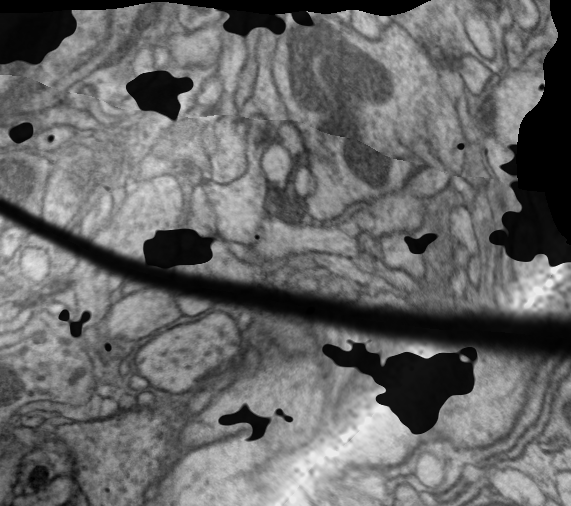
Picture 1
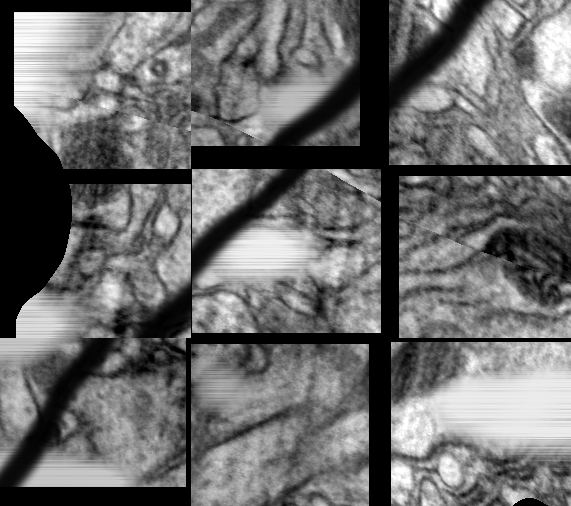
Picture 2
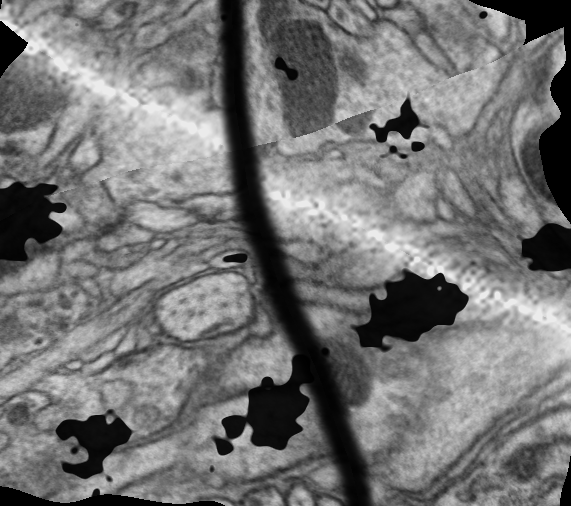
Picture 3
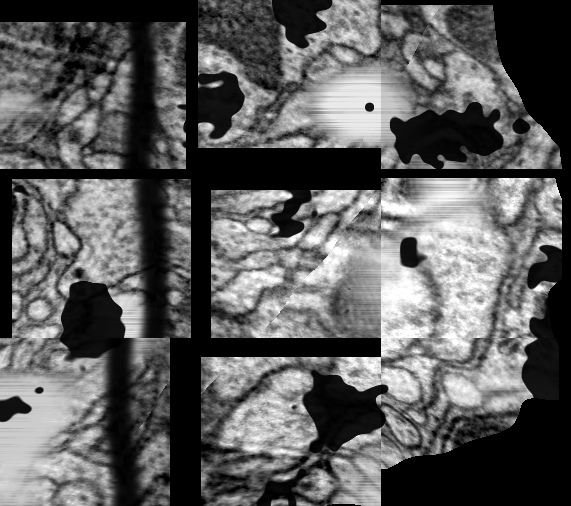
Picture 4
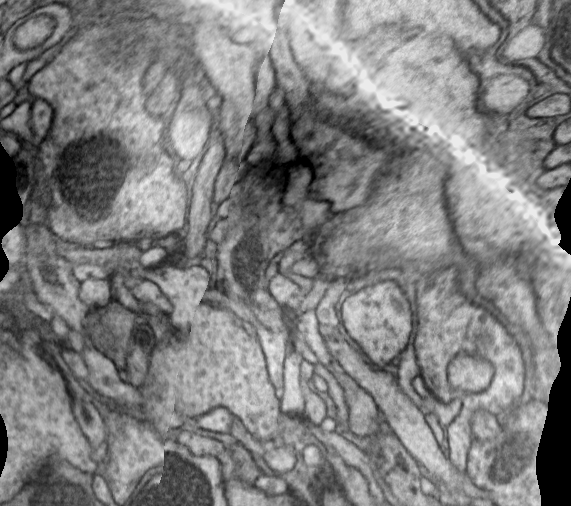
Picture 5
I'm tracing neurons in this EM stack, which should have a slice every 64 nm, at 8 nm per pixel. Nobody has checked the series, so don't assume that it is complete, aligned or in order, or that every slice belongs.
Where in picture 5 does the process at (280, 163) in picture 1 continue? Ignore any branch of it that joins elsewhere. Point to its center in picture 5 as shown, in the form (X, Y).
(151, 258)

